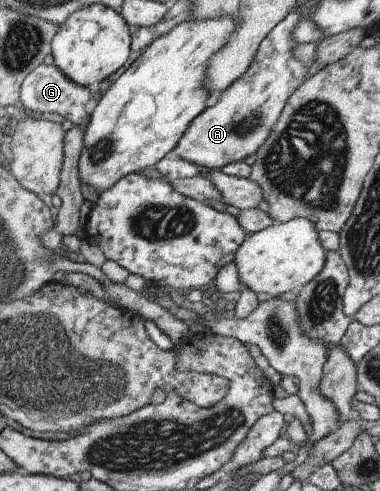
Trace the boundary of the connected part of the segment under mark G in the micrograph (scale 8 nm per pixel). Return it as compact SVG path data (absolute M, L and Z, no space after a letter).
M43 63L24 78L19 89L19 101L22 102L26 110L38 114L59 113L75 126L84 126L84 131L90 121L89 101L91 97L92 89L70 81L56 65L49 66Z

